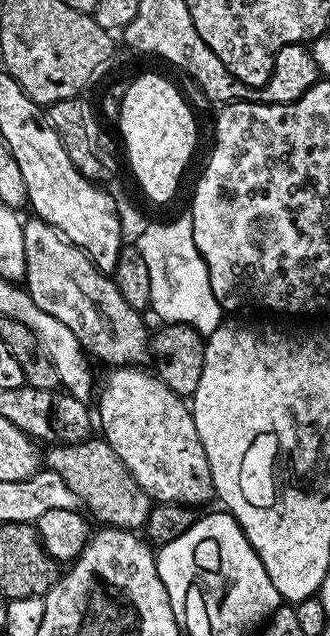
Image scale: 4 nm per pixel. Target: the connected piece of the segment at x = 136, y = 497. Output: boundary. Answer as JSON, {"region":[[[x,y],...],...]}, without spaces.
{"region":[[[90,437],[75,445],[50,446],[44,452],[43,459],[48,470],[59,473],[59,477],[67,481],[67,489],[77,495],[84,510],[94,520],[97,518],[98,524],[134,533],[144,528],[149,511],[155,506],[154,500],[141,488],[139,481],[131,477],[127,465],[119,461],[119,453],[115,453],[104,438]]]}

